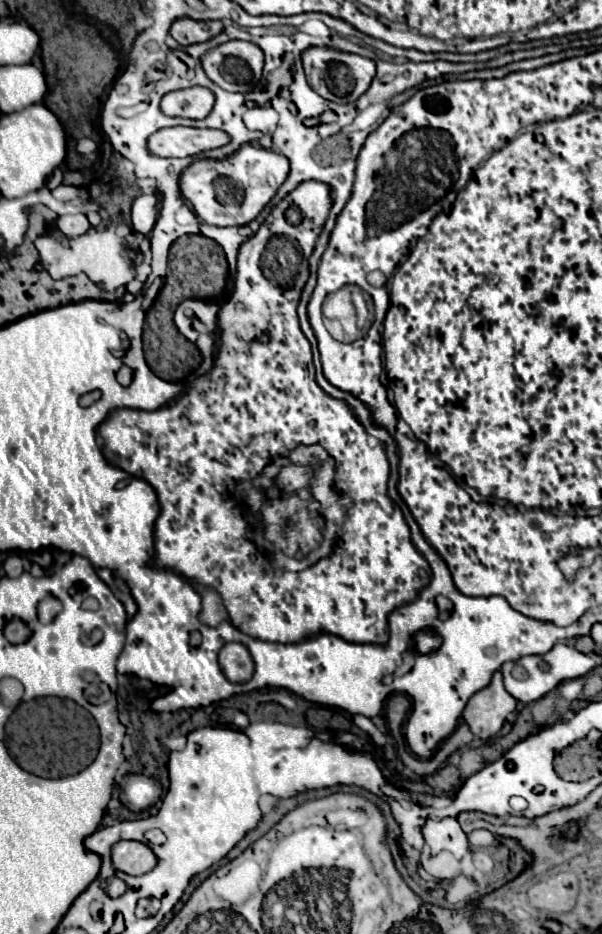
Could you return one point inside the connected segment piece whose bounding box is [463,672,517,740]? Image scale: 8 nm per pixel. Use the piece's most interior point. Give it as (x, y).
(486, 712)

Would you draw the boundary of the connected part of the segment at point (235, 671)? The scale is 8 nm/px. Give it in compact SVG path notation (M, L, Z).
M229 642L221 648L219 664L231 682L247 682L253 676L253 658L249 650L239 642Z

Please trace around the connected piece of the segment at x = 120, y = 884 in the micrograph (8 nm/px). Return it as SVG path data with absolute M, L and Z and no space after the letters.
M109 878L107 880L107 894L111 896L111 898L119 898L121 894L125 894L127 892L127 884L121 880L121 878Z

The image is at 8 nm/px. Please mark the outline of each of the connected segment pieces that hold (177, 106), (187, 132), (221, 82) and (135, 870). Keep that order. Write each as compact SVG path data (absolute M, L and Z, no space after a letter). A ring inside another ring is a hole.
M203 86L173 90L161 98L163 114L183 118L205 118L213 110L213 104L215 104L213 92Z
M173 126L173 128L161 128L153 132L147 138L147 148L155 156L185 158L185 156L195 156L203 150L219 148L227 142L229 142L229 136L221 130Z
M229 40L201 56L209 80L229 92L249 92L259 86L263 50L245 40Z
M121 840L113 846L113 866L125 874L141 876L157 866L157 856L153 850L135 840Z

